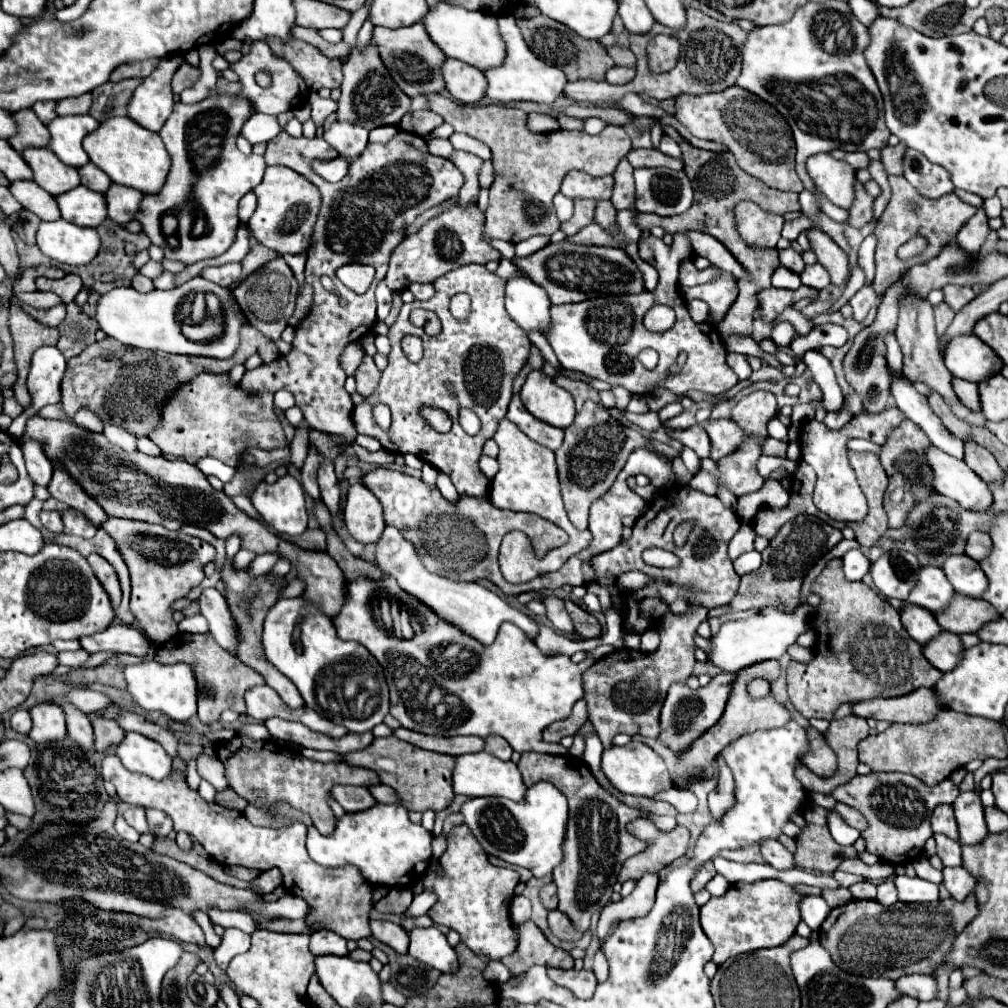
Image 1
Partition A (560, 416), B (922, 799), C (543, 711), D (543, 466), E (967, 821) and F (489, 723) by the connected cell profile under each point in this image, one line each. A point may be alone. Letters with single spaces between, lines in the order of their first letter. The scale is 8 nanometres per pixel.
A
B
C F
D
E

